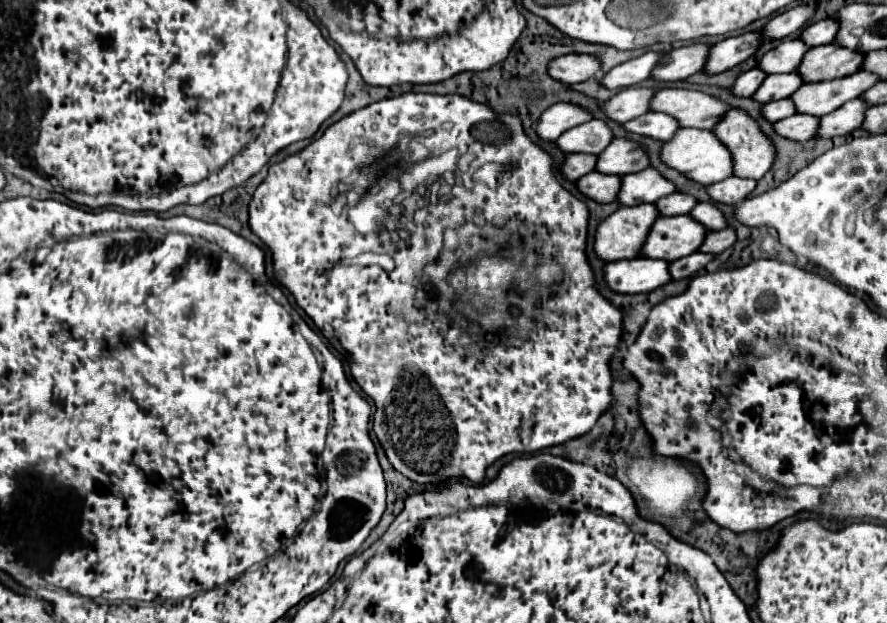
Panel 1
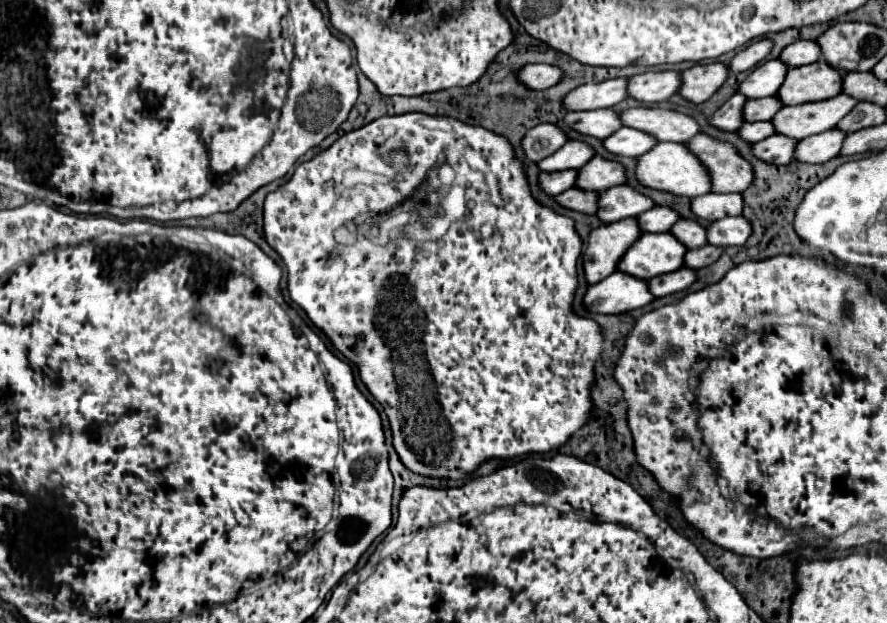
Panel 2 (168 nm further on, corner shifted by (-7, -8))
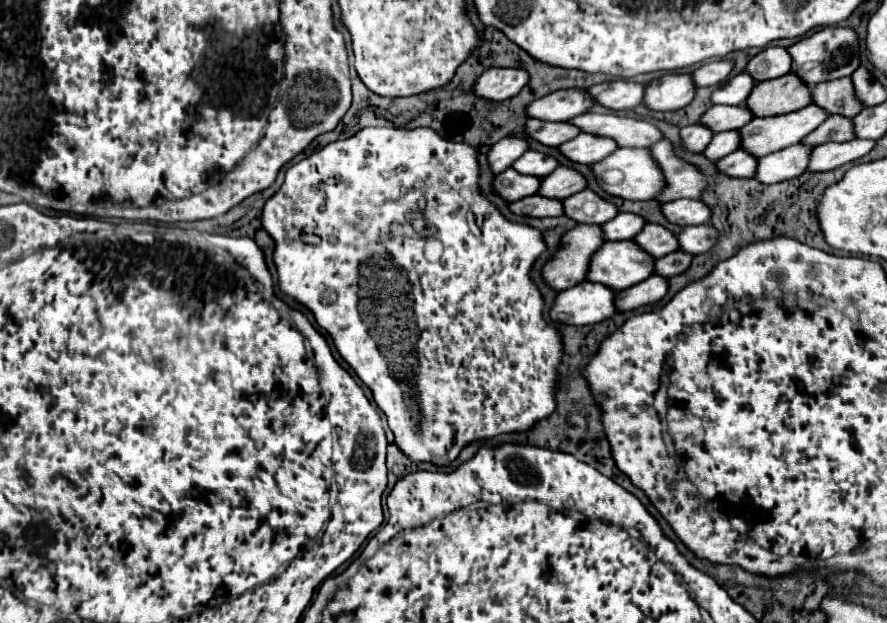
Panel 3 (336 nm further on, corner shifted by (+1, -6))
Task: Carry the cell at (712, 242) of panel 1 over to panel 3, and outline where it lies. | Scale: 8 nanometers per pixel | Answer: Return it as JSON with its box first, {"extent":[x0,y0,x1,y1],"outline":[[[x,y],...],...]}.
{"extent":[655,251,693,279],"outline":[[[673,251],[673,253],[669,253],[669,255],[655,261],[655,273],[671,279],[675,275],[685,273],[685,269],[689,269],[691,261],[693,261],[691,255],[685,255],[681,251]]]}

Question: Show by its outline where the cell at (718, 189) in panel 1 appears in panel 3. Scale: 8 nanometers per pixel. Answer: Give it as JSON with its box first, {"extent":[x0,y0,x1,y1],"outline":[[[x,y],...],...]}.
{"extent":[663,199,711,225],"outline":[[[675,199],[663,205],[663,215],[675,225],[701,225],[711,219],[711,211],[699,199]]]}

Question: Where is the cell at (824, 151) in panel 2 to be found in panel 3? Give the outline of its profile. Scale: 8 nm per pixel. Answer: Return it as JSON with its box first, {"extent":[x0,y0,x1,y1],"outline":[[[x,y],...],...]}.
{"extent":[755,143,813,183],"outline":[[[797,143],[793,147],[785,147],[785,151],[777,151],[773,155],[765,155],[765,159],[759,161],[755,179],[761,183],[779,183],[785,179],[793,179],[807,171],[809,155],[813,147]]]}

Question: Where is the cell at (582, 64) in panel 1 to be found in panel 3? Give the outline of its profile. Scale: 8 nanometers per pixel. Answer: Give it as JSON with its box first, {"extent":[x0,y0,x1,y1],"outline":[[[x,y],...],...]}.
{"extent":[475,67,529,101],"outline":[[[491,67],[475,83],[475,95],[489,101],[505,101],[515,97],[529,83],[529,73],[517,67]]]}

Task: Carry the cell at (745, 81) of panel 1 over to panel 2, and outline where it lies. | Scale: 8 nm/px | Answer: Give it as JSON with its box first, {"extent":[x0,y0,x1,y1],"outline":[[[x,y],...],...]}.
{"extent":[709,93,745,133],"outline":[[[735,93],[711,119],[709,123],[719,129],[719,131],[727,131],[733,133],[743,125],[743,117],[741,117],[741,109],[743,109],[743,101],[745,97],[741,97],[739,93]]]}

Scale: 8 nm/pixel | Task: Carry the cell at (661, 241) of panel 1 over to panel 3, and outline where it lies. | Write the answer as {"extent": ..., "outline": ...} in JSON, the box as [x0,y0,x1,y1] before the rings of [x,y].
{"extent":[587,241,653,291],"outline":[[[607,241],[593,257],[587,281],[603,283],[615,291],[637,285],[653,273],[653,261],[643,247],[631,241]]]}

